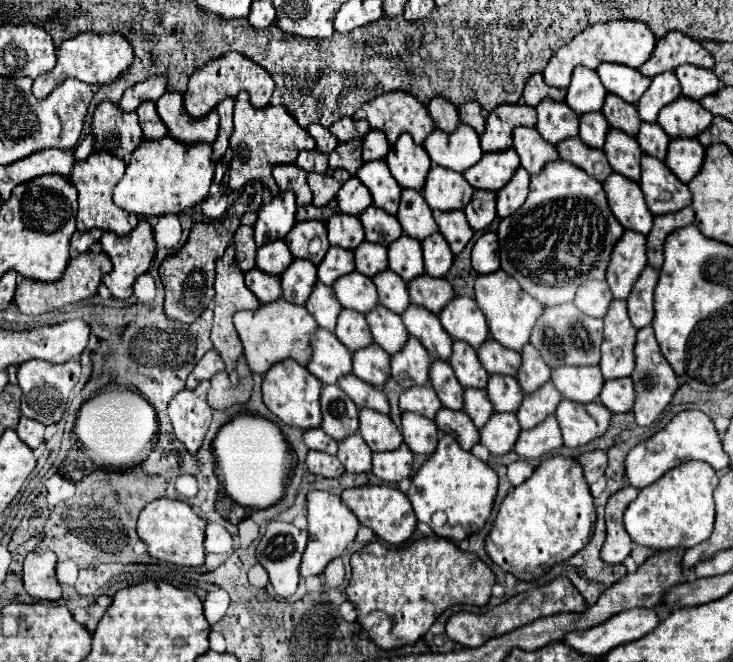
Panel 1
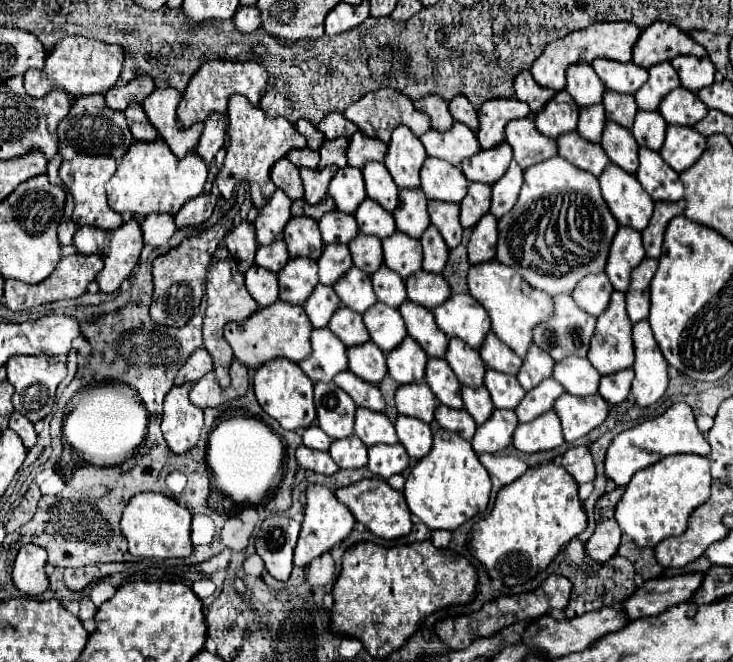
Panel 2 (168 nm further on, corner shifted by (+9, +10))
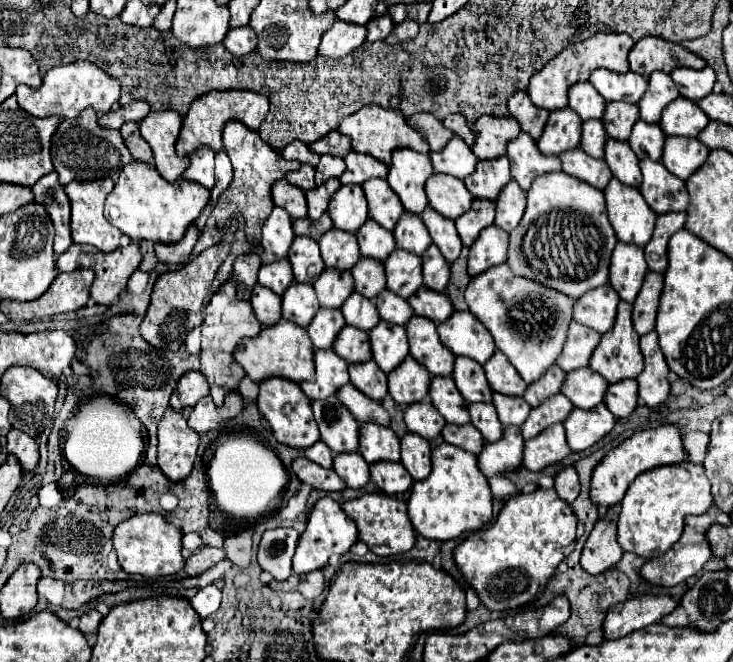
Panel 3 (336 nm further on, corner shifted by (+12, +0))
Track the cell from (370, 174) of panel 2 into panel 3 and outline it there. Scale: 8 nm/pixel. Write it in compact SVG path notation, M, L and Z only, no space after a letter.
M368 179L362 185L366 199L368 199L368 211L370 219L380 223L384 229L390 229L396 225L396 219L404 213L404 207L396 195L392 195L392 189L388 187L386 179Z

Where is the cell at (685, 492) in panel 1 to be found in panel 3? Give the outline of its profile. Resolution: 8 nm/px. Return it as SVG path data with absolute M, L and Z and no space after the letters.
M682 461L676 465L650 469L634 479L622 499L622 511L618 519L618 543L624 551L630 551L644 559L654 559L666 553L680 539L686 515L700 515L710 505L710 481L702 465Z

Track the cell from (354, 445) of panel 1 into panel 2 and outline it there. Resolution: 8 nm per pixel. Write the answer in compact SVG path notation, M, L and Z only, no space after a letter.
M355 435L333 441L329 453L341 469L359 469L367 465L367 447Z

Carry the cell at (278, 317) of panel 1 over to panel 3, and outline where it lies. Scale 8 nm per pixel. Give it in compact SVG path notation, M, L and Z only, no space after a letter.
M280 319L276 325L262 327L262 331L256 337L244 337L238 343L238 347L234 349L236 363L256 383L268 379L272 375L288 377L290 381L296 381L296 383L314 379L312 355L314 355L314 347L312 347L312 341L308 339L306 329L292 321L286 321L286 319Z

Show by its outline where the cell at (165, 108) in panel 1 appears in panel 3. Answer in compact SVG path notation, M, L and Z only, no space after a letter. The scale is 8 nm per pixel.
M172 109L158 113L152 111L138 123L142 139L154 151L156 169L166 181L174 181L182 177L184 169L190 163L188 155L178 155L174 149L176 137L180 133L180 125L182 125L182 117Z

